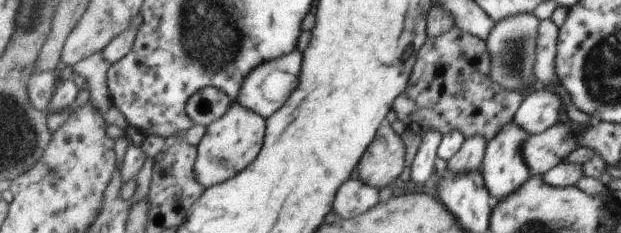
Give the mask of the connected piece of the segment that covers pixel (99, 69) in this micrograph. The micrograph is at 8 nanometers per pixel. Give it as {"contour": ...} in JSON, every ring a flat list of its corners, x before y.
{"contour":[[103,52,95,53,87,59,83,59,77,65,70,67,70,71,79,73,86,78,91,91,91,101,93,105,105,115,111,107,114,107,114,103,111,99,111,91,109,91,109,85,107,83,107,75,112,65,105,59]]}

